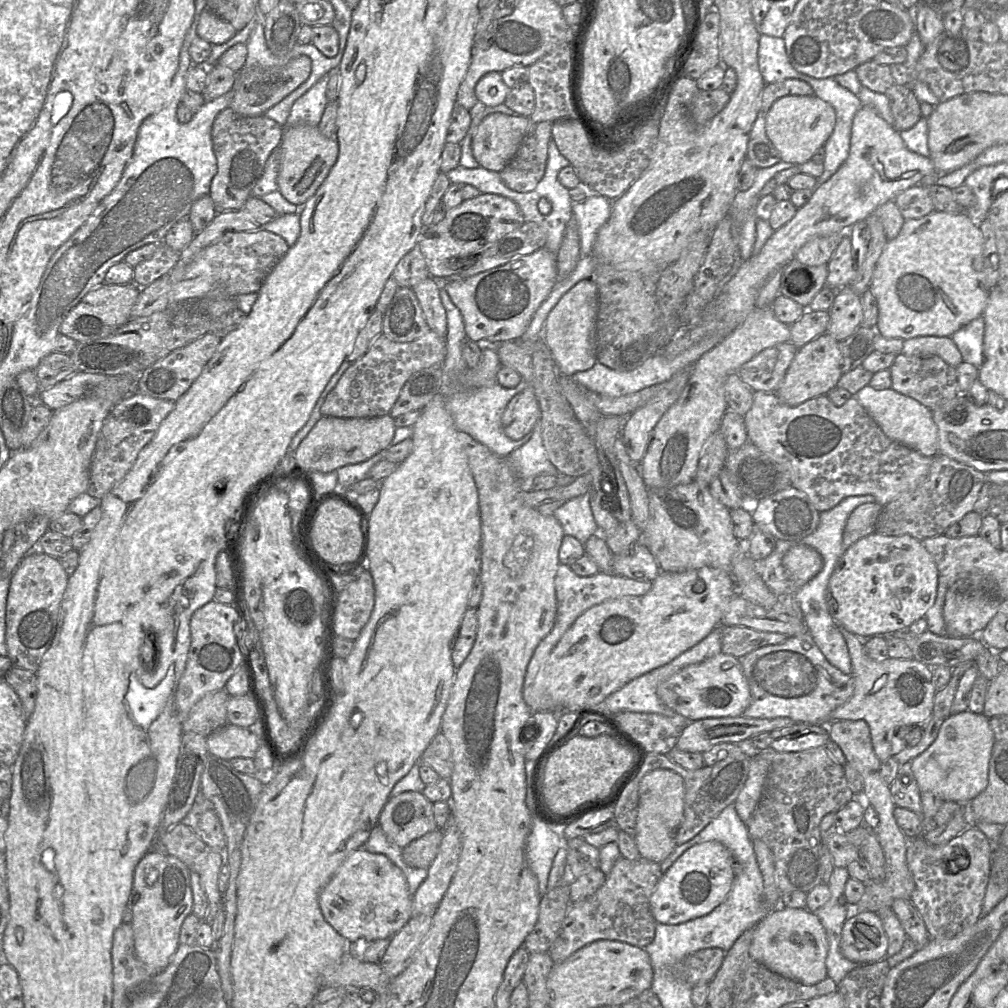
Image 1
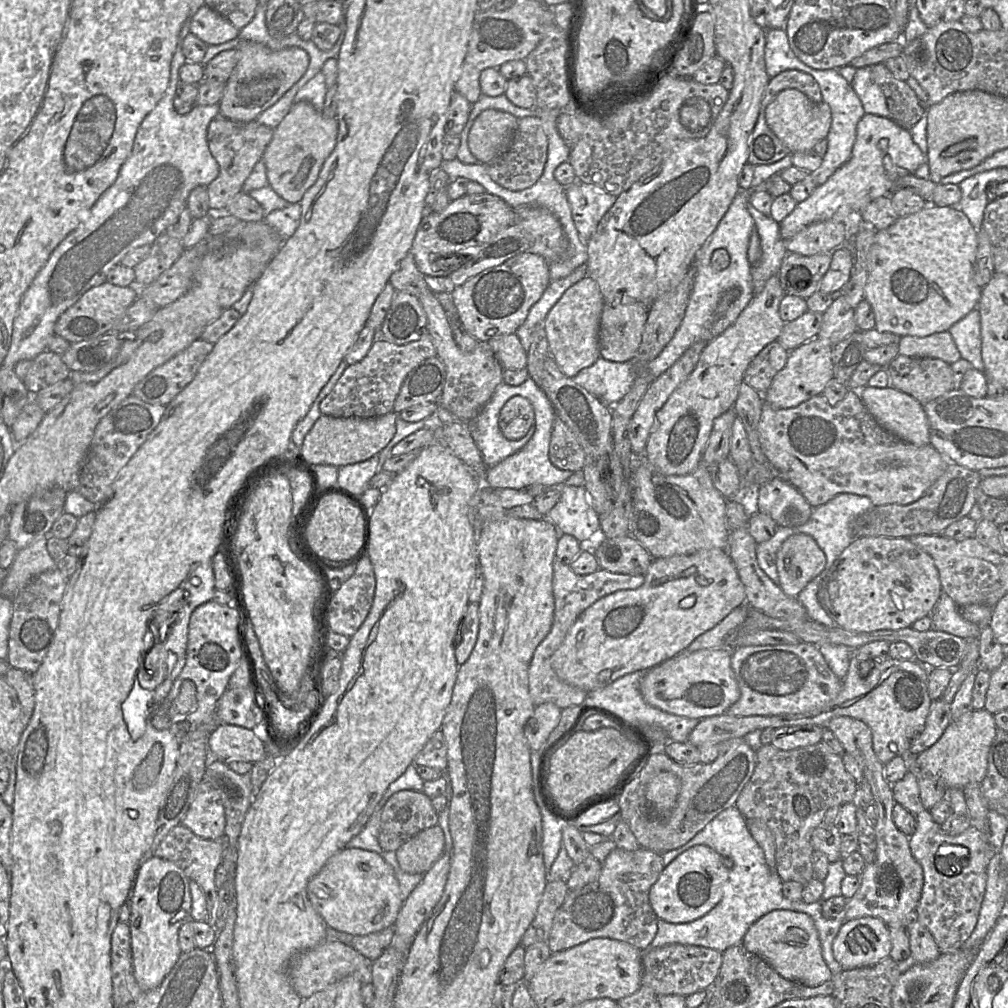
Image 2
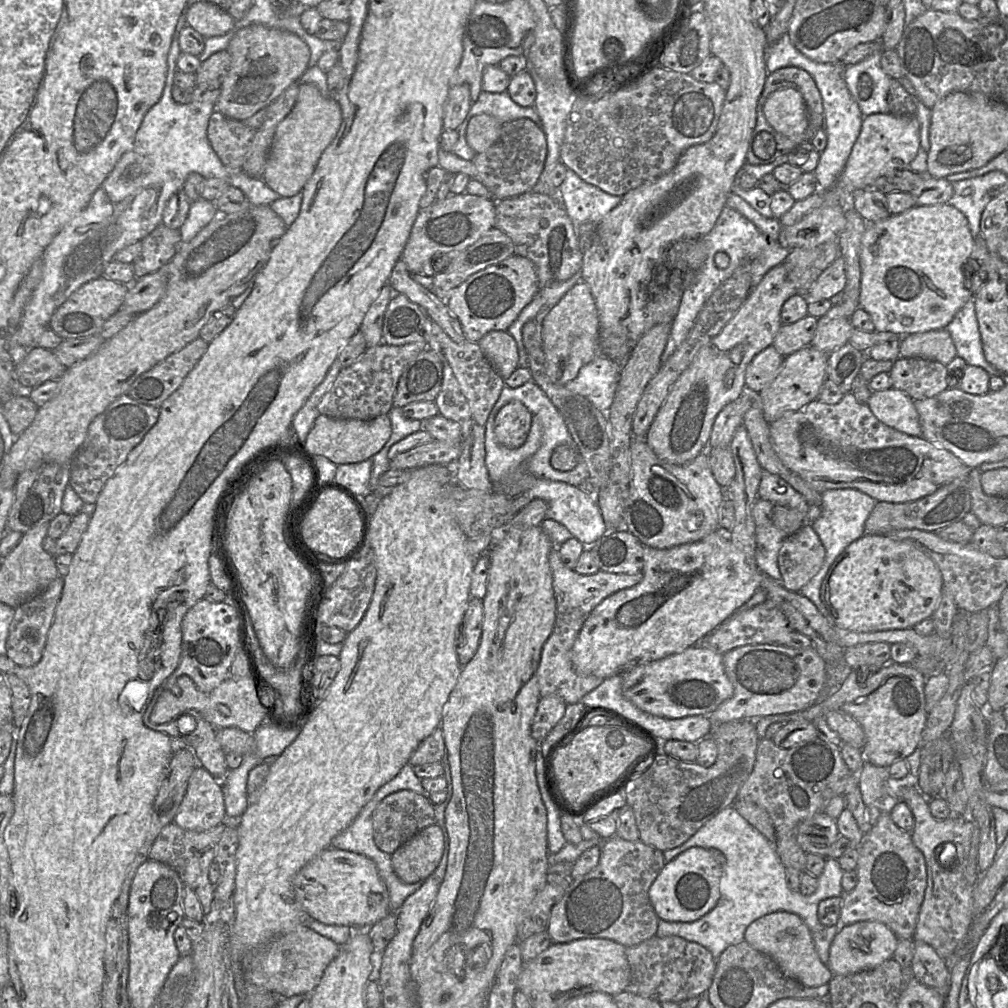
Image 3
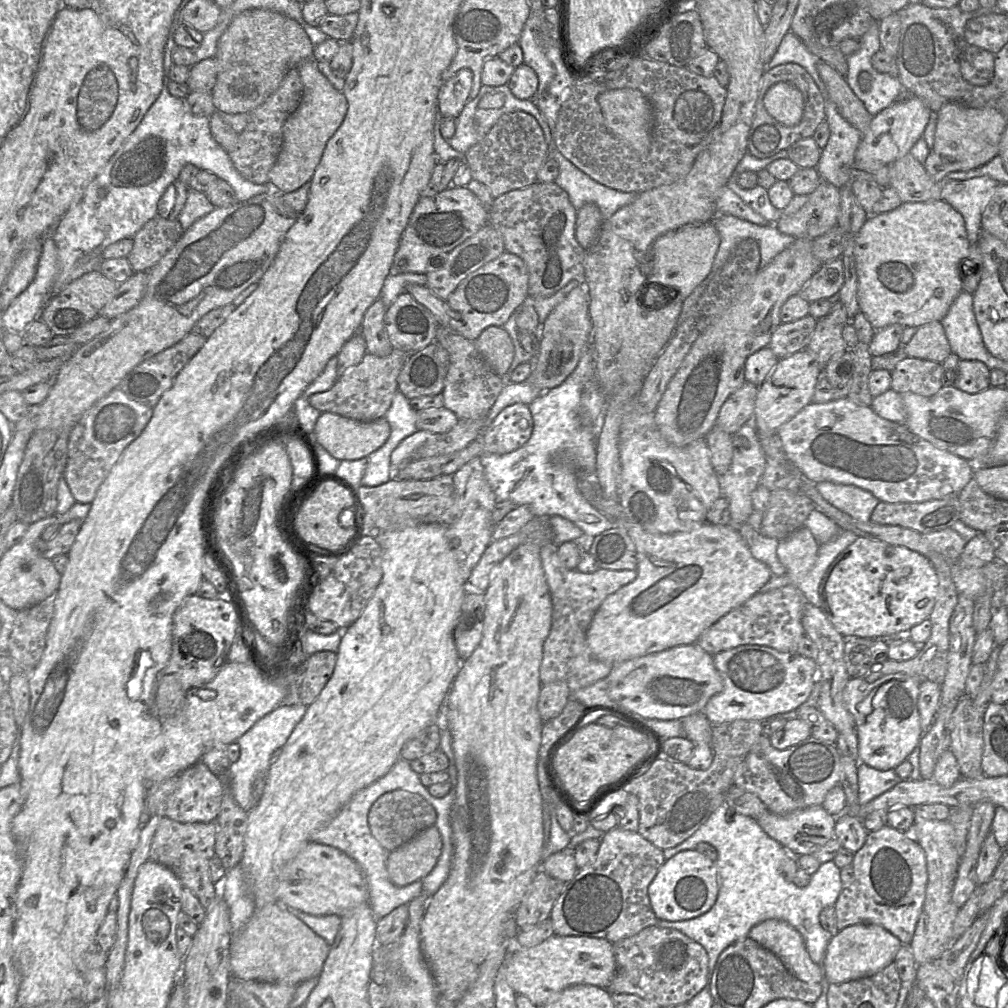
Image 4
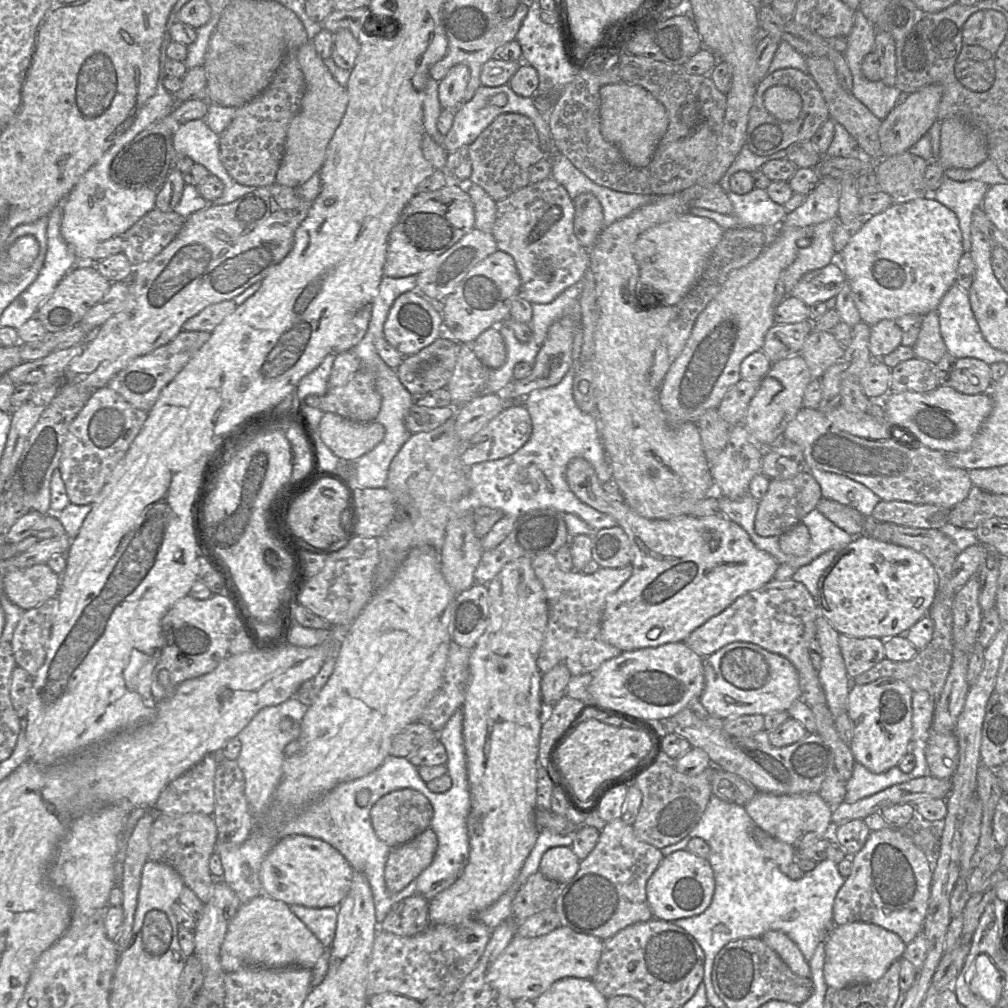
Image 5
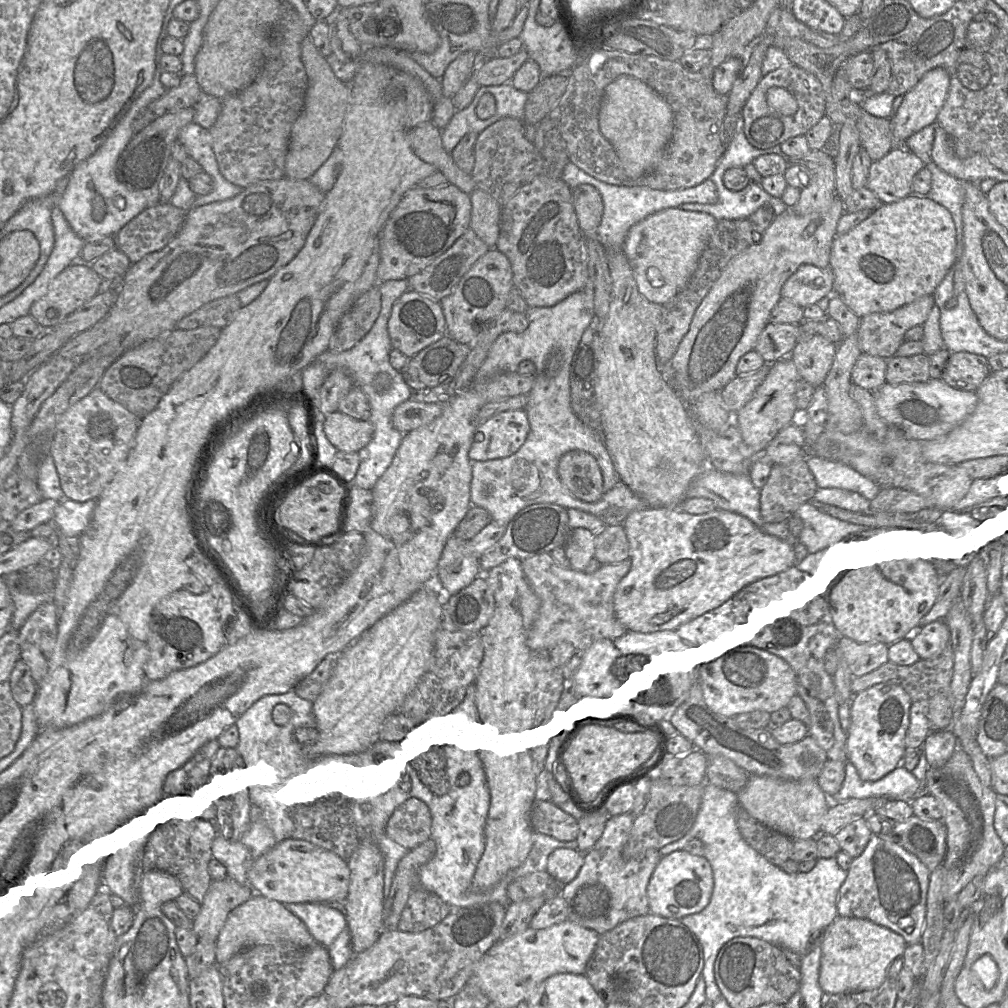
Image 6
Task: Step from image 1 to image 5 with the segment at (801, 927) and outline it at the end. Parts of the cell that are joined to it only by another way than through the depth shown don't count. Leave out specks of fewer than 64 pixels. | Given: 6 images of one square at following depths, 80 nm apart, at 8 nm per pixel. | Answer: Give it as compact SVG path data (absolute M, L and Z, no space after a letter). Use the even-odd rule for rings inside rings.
M770 930L764 933L761 939L781 957L794 974L810 978L811 971L808 962L797 945L784 932Z

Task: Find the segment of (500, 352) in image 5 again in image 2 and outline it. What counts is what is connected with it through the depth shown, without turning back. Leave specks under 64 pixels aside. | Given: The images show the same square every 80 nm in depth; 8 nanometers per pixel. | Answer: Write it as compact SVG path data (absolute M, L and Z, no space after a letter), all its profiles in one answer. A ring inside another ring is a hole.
M515 333L496 335L488 340L488 344L504 370L526 368L527 351Z

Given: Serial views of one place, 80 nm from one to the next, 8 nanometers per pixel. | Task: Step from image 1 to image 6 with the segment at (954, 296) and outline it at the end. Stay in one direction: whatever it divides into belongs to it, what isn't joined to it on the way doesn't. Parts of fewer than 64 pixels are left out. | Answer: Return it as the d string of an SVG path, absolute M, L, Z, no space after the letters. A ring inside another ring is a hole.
M910 194L909 196L892 203L882 203L874 209L870 216L843 235L837 235L831 246L829 267L834 275L834 293L841 297L844 303L859 318L875 312L891 312L905 304L911 303L924 295L934 294L937 286L955 264L956 227L951 213L941 204L927 195Z

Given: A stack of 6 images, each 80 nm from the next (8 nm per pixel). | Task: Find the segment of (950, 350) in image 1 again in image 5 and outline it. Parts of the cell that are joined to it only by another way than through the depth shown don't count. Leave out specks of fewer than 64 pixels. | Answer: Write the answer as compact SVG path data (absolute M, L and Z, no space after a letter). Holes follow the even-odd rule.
M937 309L922 316L920 332L912 346L916 358L931 361L935 364L947 352L945 342L941 336L939 314Z

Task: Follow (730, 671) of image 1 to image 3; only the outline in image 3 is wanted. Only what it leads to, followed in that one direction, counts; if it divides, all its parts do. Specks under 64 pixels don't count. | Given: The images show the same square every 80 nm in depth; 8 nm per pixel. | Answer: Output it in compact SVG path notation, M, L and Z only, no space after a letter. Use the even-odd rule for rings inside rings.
M702 644L636 666L622 675L623 696L641 710L664 718L709 716L734 694L733 685L725 672L723 654Z

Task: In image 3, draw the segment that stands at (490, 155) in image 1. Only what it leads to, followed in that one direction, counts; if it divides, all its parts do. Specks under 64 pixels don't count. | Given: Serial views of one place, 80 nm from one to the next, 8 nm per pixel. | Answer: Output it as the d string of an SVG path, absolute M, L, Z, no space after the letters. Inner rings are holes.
M486 113L473 116L466 131L467 144L476 154L485 152L499 139L502 125L500 120Z

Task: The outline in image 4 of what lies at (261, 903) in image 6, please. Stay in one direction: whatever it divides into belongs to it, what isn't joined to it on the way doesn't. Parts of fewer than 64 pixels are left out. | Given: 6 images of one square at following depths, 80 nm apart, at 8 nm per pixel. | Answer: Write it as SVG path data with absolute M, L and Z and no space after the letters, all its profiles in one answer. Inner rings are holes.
M269 903L256 908L246 925L232 935L229 947L231 978L299 985L318 977L330 946L292 911L280 904Z

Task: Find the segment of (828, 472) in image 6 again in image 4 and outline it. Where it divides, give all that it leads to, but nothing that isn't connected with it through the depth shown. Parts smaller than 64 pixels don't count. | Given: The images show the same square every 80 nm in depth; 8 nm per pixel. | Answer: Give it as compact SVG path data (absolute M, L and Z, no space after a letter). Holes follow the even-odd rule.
M824 481L817 483L816 488L828 503L861 522L870 521L873 510L880 502L871 492L854 485Z

